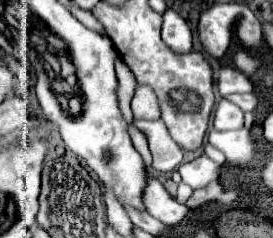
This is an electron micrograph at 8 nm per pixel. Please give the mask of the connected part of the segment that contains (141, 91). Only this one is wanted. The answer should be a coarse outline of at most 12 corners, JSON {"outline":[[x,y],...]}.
{"outline":[[148,86],[132,100],[134,120],[158,118],[158,100]]}

